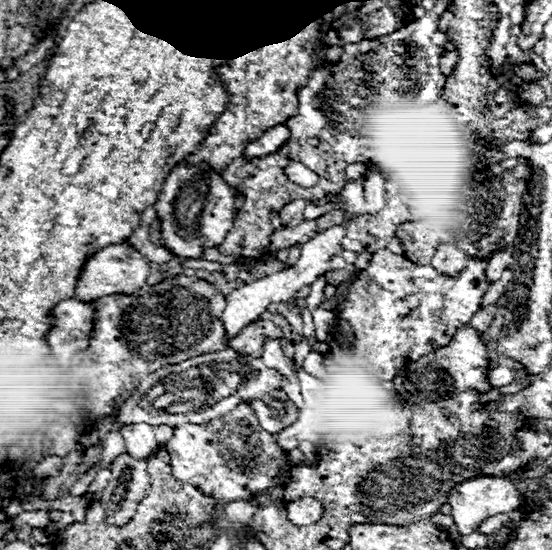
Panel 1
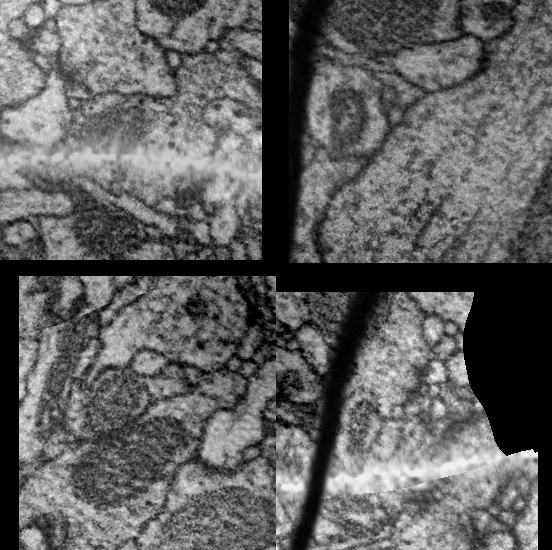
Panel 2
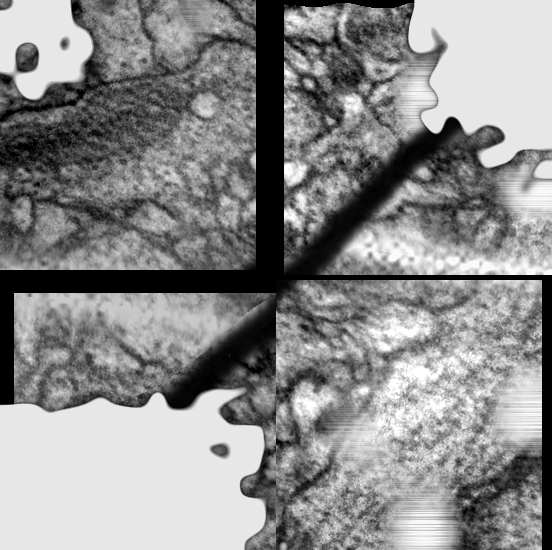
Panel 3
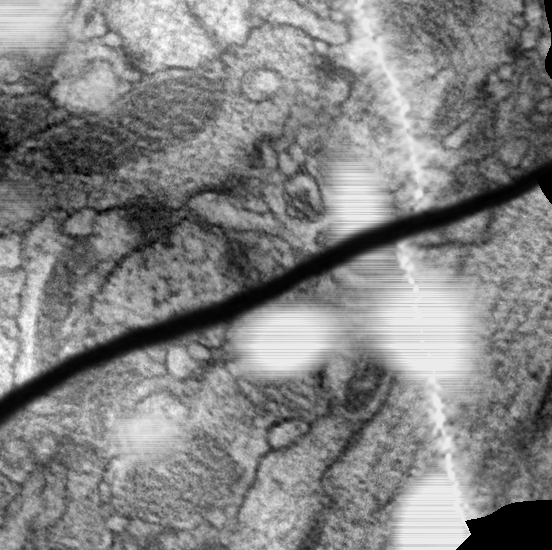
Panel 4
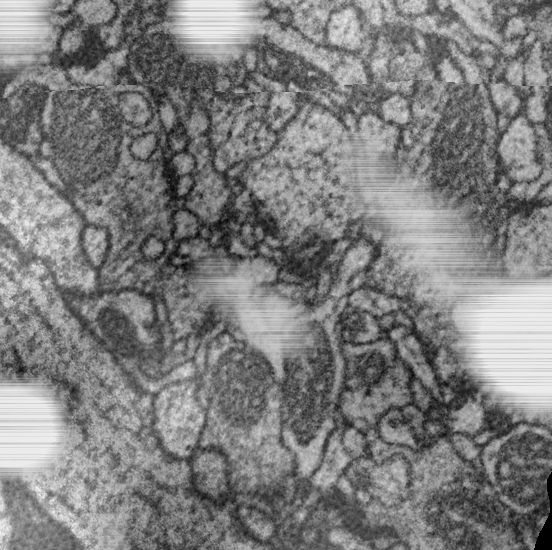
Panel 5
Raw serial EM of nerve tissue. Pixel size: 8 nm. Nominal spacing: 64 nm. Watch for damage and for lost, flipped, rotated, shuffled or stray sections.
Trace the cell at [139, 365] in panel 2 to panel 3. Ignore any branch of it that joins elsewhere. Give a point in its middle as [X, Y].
[102, 350]

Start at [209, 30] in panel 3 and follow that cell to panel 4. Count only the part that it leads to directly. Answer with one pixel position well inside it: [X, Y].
[269, 3]

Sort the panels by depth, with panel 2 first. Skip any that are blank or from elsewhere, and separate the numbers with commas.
2, 1, 4, 5, 3

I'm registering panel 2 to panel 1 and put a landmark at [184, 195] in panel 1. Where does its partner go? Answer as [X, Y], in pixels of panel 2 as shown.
[355, 136]

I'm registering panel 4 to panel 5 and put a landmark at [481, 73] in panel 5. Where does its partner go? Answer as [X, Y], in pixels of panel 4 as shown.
[6, 101]

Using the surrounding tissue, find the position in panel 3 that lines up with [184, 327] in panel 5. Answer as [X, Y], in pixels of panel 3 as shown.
[310, 338]

